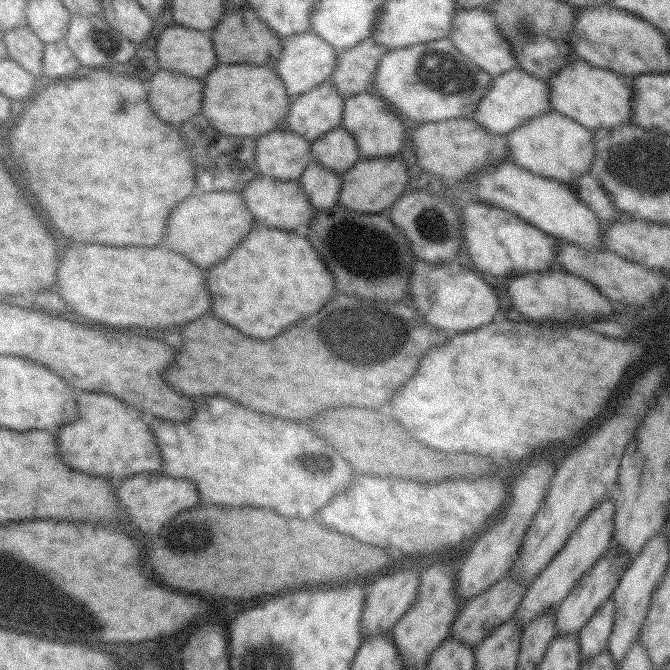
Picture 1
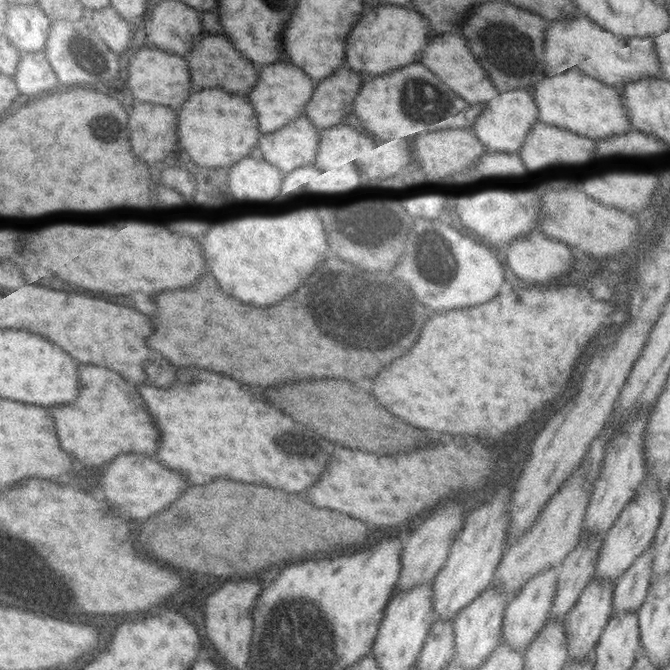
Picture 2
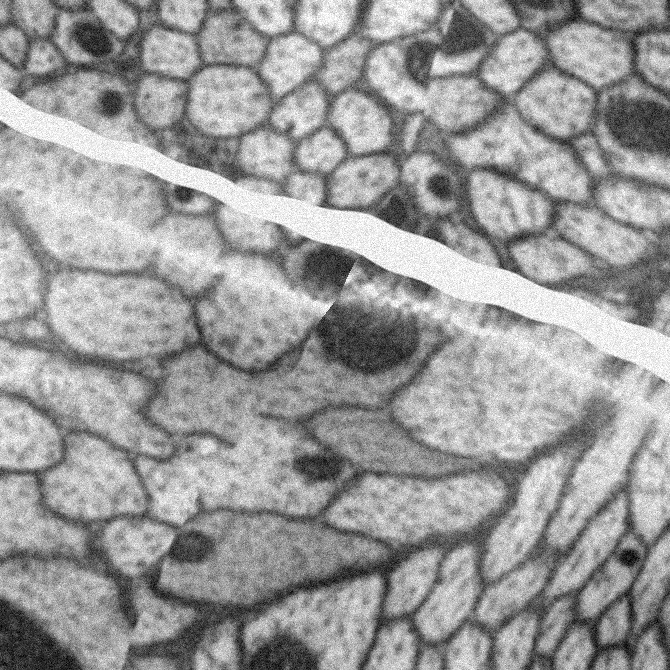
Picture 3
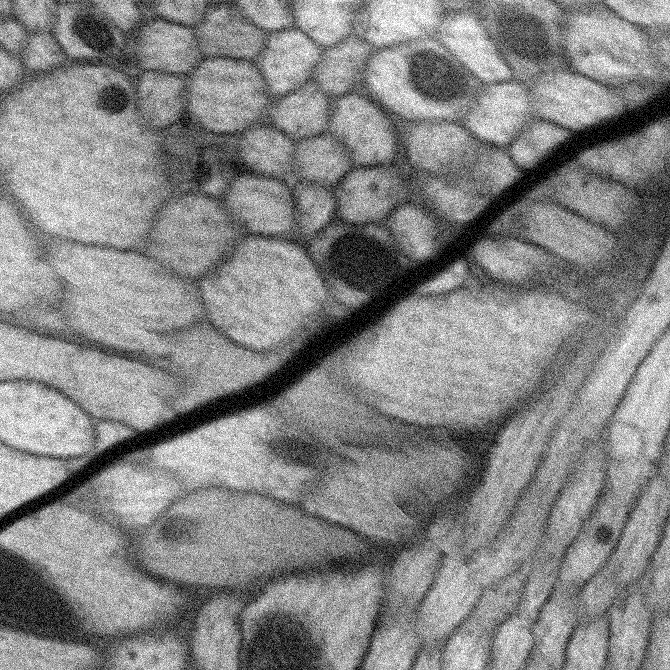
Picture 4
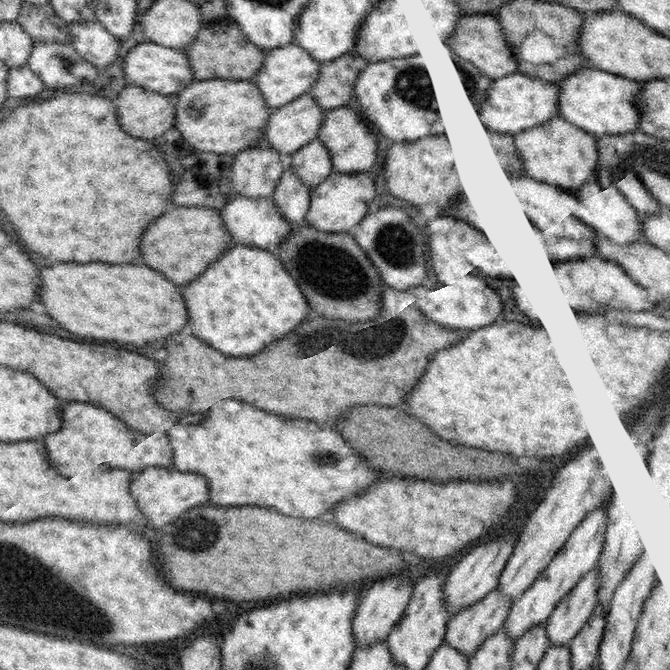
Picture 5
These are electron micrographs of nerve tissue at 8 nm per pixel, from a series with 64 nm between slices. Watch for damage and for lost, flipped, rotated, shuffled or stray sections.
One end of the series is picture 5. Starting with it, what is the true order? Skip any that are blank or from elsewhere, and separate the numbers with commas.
5, 1, 3, 4, 2

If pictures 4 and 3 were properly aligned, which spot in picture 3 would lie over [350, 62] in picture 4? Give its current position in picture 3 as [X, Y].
[347, 59]

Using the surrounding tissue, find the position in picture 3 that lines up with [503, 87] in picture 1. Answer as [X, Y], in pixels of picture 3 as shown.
[512, 46]

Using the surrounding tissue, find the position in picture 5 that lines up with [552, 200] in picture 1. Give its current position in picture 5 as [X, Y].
[551, 202]

